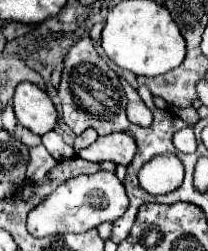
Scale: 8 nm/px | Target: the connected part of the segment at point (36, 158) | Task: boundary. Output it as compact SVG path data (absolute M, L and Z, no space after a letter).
M43 145L31 149L31 161L27 165L27 179L33 183L47 183L49 171L57 165L57 161L47 153Z

